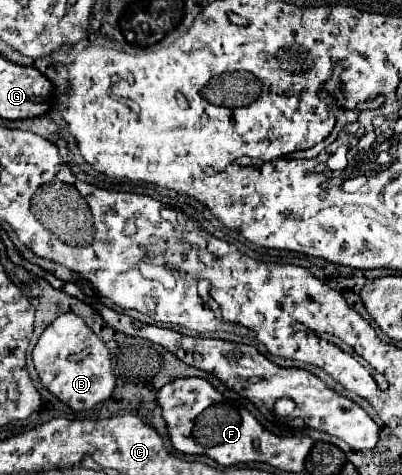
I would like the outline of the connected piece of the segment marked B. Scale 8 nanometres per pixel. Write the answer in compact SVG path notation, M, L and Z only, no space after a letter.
M75 312L57 316L51 326L43 330L33 348L33 364L43 386L73 410L95 408L99 402L109 400L115 390L109 348L83 324L81 316L75 316Z

